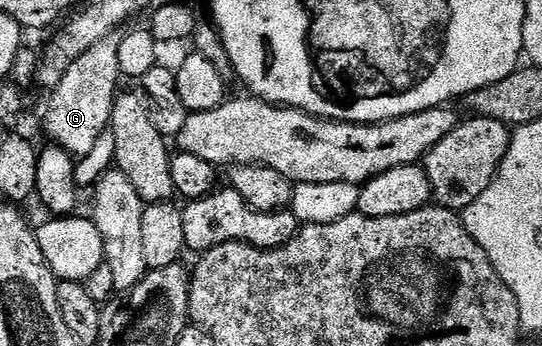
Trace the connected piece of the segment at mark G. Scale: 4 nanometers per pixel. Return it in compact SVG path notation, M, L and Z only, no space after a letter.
M114 33L103 37L103 41L91 45L91 49L87 49L87 53L83 53L83 57L79 57L79 61L75 61L75 65L71 65L71 69L67 69L63 81L59 81L59 85L52 88L50 95L53 96L50 97L49 108L45 111L45 135L49 138L47 140L50 144L61 147L73 157L82 157L91 153L95 147L96 138L104 130L109 129L109 118L113 112L113 102L119 94L117 82L122 82L123 79L119 69L120 44L120 34Z

